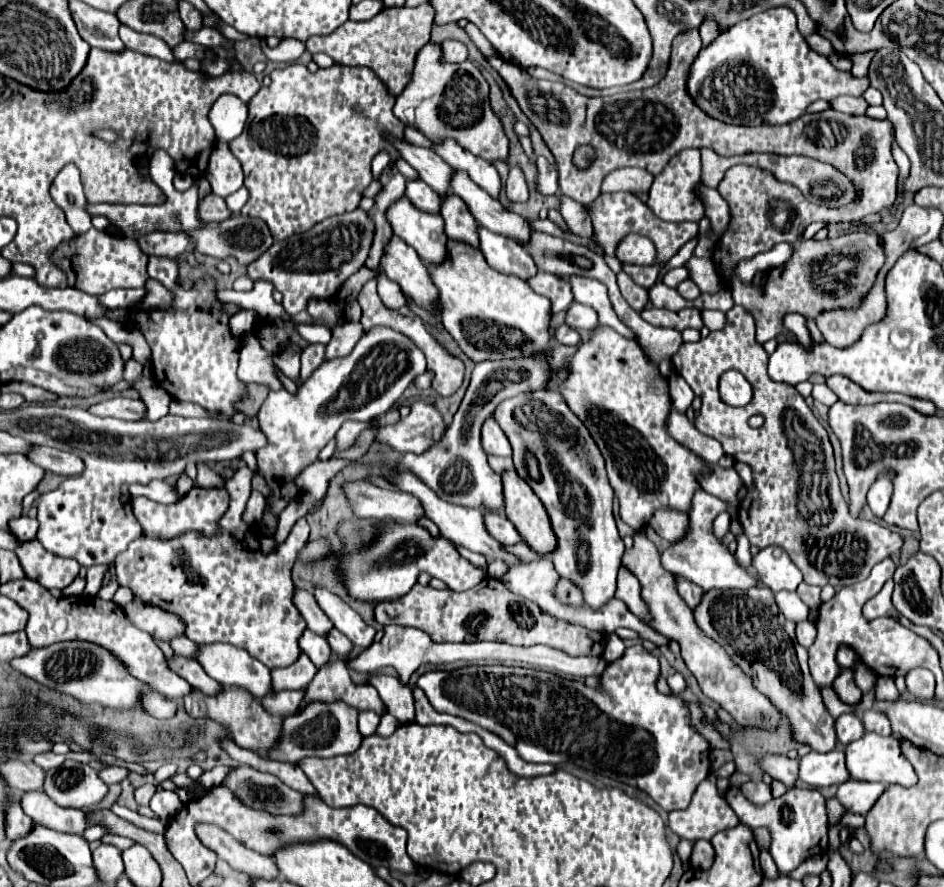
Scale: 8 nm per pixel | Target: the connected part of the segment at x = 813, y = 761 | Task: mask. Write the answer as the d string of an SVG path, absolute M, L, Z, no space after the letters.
M811 751L799 759L799 779L811 787L839 785L849 779L845 755L839 751L817 753Z

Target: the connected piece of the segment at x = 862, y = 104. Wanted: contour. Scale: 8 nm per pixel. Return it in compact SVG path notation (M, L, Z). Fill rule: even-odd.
M837 97L835 101L831 101L831 107L843 113L849 113L849 115L865 115L869 103L863 97L847 97L847 99Z

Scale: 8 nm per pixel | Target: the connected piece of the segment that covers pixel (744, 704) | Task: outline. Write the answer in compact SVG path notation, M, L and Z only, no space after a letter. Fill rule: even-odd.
M637 533L633 537L635 545L633 549L625 551L625 565L635 573L635 577L641 583L641 597L645 605L651 609L651 621L647 621L649 627L665 635L667 639L675 639L681 645L681 657L689 671L697 677L701 691L719 703L737 723L741 725L759 725L759 727L773 727L781 721L781 713L769 703L769 699L759 693L753 685L751 679L727 657L727 653L711 641L693 621L693 613L687 607L687 603L679 597L677 585L675 585L675 575L665 571L659 561L659 553L655 545L643 535Z

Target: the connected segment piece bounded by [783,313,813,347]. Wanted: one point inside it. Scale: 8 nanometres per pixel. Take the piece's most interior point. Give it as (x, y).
(794, 322)

